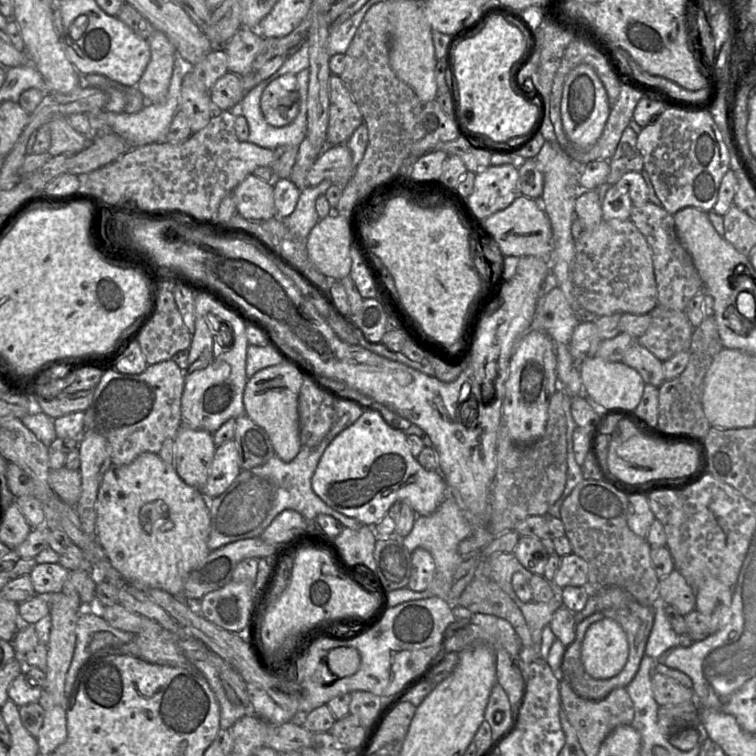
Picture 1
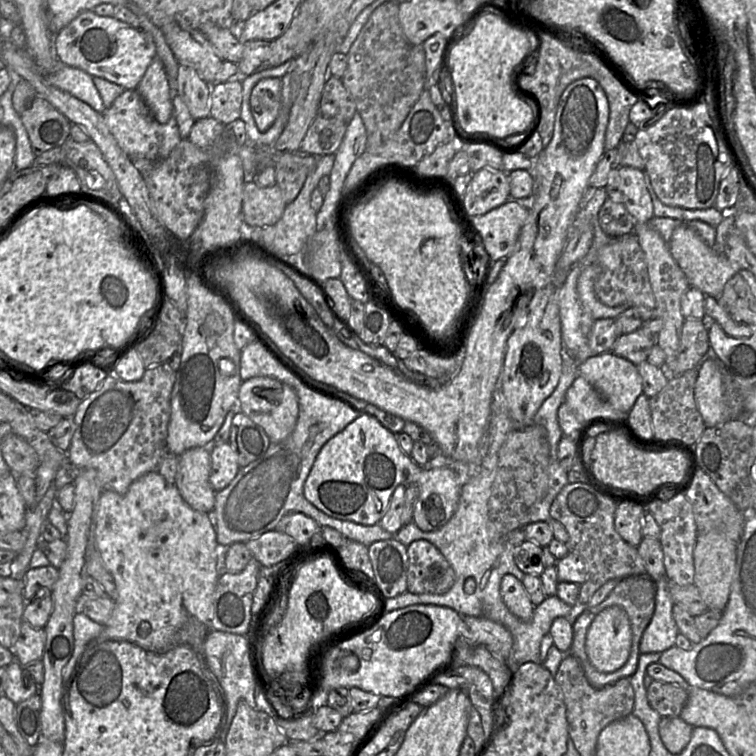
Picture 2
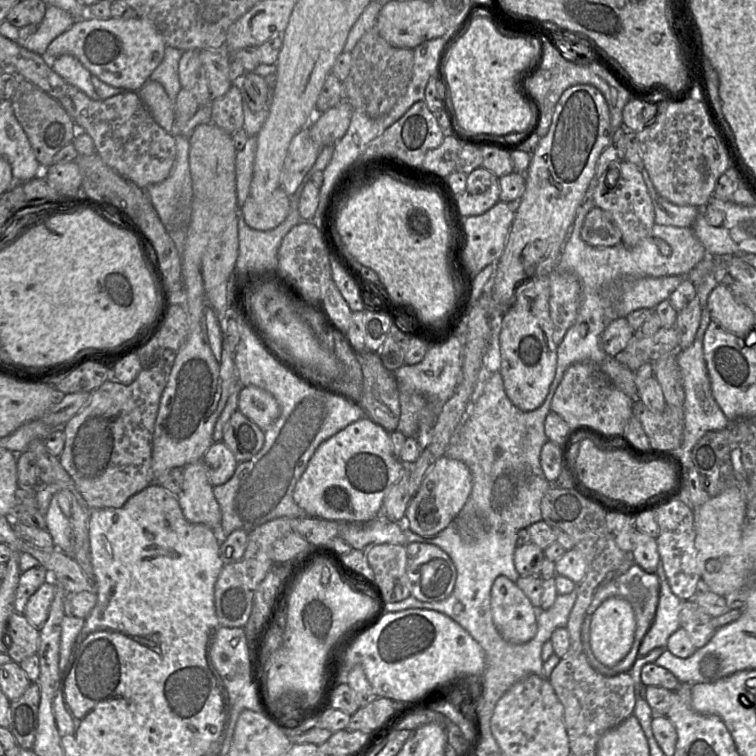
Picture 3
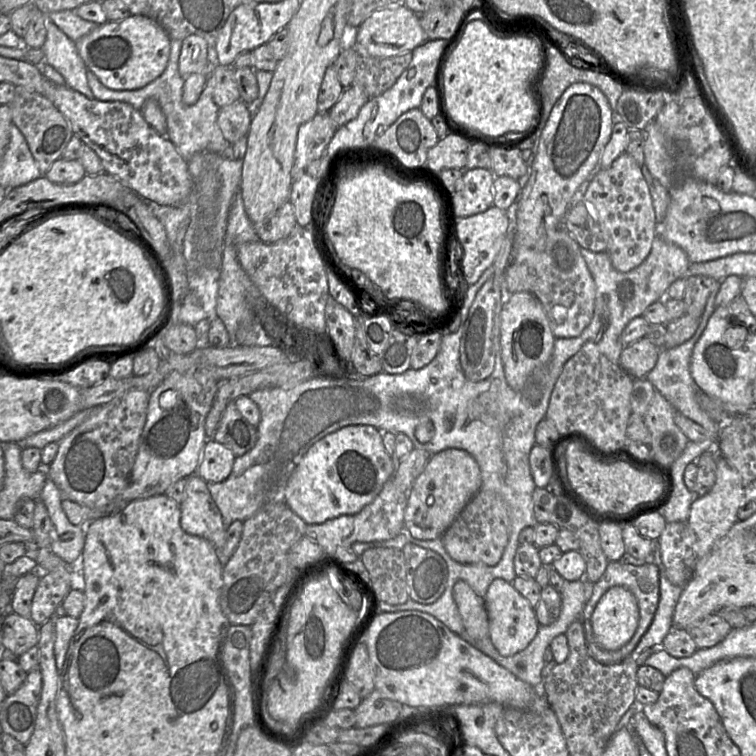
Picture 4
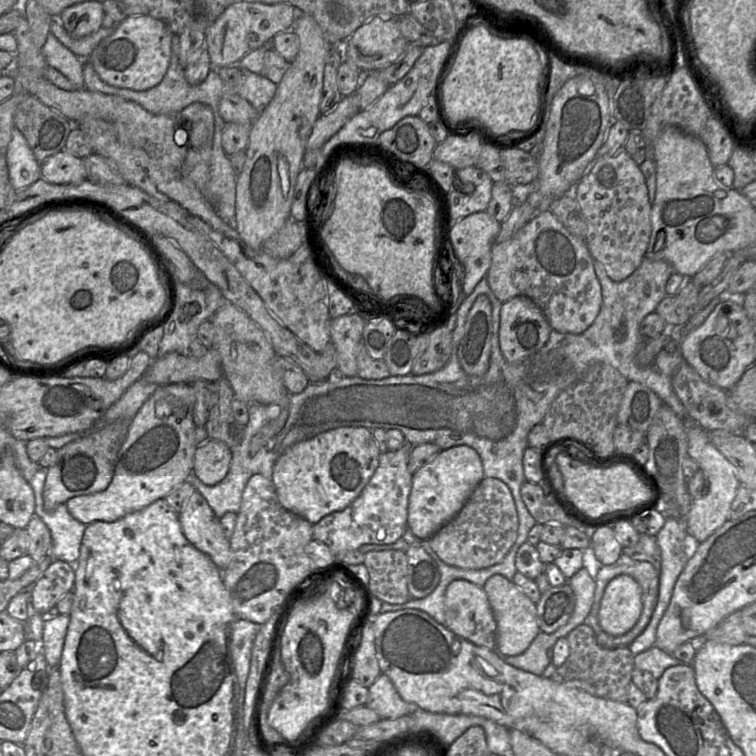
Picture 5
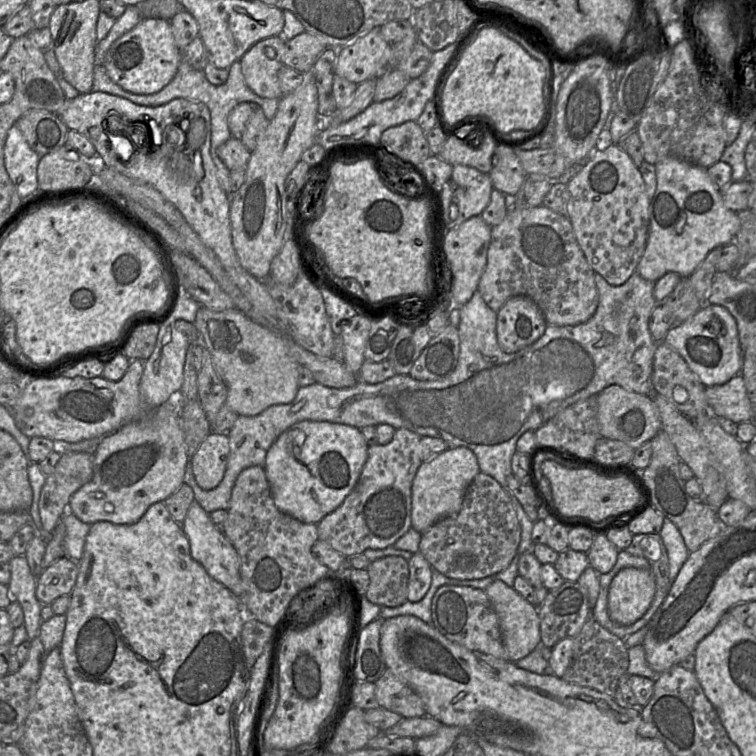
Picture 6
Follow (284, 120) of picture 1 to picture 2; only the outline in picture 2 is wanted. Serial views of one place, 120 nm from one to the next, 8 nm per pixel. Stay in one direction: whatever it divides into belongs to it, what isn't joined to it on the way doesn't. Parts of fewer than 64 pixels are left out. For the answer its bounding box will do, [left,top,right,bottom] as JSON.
[250,78,281,132]

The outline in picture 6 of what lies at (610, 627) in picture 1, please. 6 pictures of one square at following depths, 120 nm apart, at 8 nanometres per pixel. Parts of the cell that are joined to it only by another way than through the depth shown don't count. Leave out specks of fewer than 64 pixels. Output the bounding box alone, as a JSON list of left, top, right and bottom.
[608,569,655,625]

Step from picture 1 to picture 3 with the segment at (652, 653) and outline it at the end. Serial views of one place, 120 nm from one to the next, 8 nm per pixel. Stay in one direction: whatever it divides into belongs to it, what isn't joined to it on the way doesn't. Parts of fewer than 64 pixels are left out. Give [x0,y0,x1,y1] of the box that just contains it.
[637,561,682,657]

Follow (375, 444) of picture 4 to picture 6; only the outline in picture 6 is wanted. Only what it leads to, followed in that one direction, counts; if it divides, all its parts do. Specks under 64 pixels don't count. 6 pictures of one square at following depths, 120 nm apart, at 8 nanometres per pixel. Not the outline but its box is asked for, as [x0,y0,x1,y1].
[264,420,367,524]

